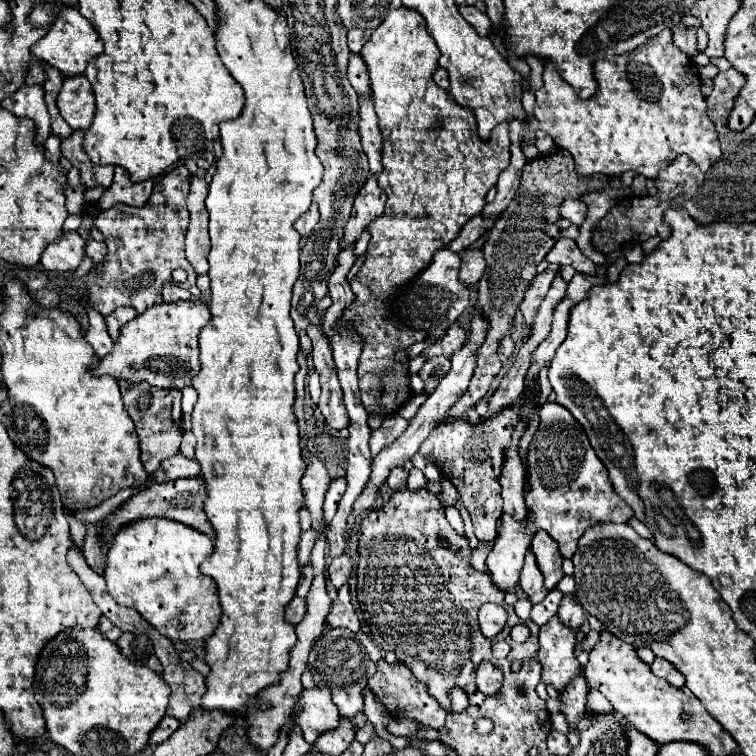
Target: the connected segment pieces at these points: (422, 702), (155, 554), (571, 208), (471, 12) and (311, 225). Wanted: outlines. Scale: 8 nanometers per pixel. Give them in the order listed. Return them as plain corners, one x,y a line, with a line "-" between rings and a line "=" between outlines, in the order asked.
384,660
378,662
378,672
368,680
368,686
372,688
372,692
382,700
382,704
386,706
386,710
392,714
392,716
398,716
398,718
410,718
410,720
416,720
424,726
430,726
430,728
442,728
442,724
446,722
446,710
440,708
440,704
430,698
428,694
428,686
424,682
420,682
412,672
410,668
406,668
404,664
396,662
396,664
388,664
=
146,518
134,524
126,524
120,528
120,532
116,532
112,546
108,550
108,560
104,570
108,592
118,604
138,610
140,616
148,624
158,628
158,632
162,632
162,636
166,638
180,642
204,640
216,632
222,616
218,586
214,578
204,576
198,570
198,566
208,556
212,556
212,552
214,552
214,542
206,534
170,518
=
564,200
562,204
562,216
576,226
580,226
586,220
586,212
588,212
588,204
584,204
582,200
=
462,4
462,6
458,6
460,8
460,14
476,28
476,32
480,34
480,36
490,36
490,32
492,32
492,22
490,22
490,18
486,16
486,14
482,14
482,12
478,12
474,6
466,6
466,4
=
312,202
310,210
308,210
308,212
304,212
304,214
302,214
302,216
294,222
294,228
296,228
302,236
308,236
308,234
316,228
318,220
320,220
320,214
318,214
318,204
316,204
316,202

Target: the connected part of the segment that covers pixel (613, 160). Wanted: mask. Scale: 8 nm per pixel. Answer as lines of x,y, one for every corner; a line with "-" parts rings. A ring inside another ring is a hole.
662,30
632,52
596,60
594,78
598,82
598,92
592,98
582,100
576,96
574,88
558,76
556,66
548,60
544,62
544,86
536,92
534,116
540,122
540,130
550,134
558,148
572,154
578,174
618,176
626,170
636,170
636,174
656,178
658,172
680,154
688,154
700,170
706,172
722,156
714,122
710,122
706,114
706,100
700,92
696,66
692,66
692,60
672,44
672,30

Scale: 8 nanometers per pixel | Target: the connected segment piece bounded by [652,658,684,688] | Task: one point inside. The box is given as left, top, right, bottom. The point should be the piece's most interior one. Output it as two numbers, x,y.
663,668

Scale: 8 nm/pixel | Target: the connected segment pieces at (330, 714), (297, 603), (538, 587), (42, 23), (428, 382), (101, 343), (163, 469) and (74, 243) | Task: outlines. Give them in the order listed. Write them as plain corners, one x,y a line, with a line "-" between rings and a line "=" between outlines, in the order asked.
304,688
296,696
294,704
294,724
298,724
304,732
304,740
314,744
314,740
330,728
338,726
338,710
332,702
330,692
326,688
=
294,596
288,602
288,606
286,606
286,622
298,624
300,618
302,618
302,614
304,614
304,610
306,610
306,600
300,598
300,596
=
532,550
526,552
526,562
524,562
524,568
522,568
522,582
520,582
522,590
528,594
528,598
536,604
536,602
542,602
548,594
548,590
544,588
544,576
542,572
538,570
538,564
536,564
536,556
=
42,2
30,10
28,22
34,28
46,28
46,36
42,36
42,40
32,46
32,54
38,56
40,60
46,60
50,66
58,68
62,72
62,76
84,74
90,58
94,58
104,48
100,36
96,34
92,24
78,12
76,6
=
430,358
424,362
422,370
418,372
420,378
424,380
424,394
430,396
438,382
450,372
450,360
448,358
=
90,310
88,312
88,320
90,320
90,330
86,332
86,340
94,346
94,352
104,358
106,354
112,352
114,348
114,340
108,336
106,332
106,322
104,316
98,314
98,310
=
176,454
160,464
160,468
152,474
152,480
162,484
162,482
172,482
178,478
188,478
188,476
198,476
198,474
200,474
200,464
196,460
=
64,232
62,240
48,244
40,264
54,272
74,272
84,258
86,240
78,232

